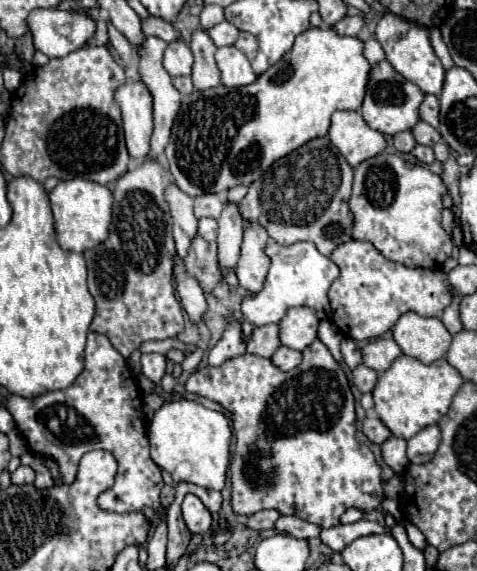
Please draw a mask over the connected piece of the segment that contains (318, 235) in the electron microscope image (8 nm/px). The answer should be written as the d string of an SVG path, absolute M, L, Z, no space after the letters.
M318 137L278 159L262 175L262 183L258 179L250 185L238 209L244 223L256 221L256 225L264 225L266 233L278 245L312 241L320 253L330 255L338 245L350 241L352 235L352 215L348 209L350 191L352 167L328 137Z

